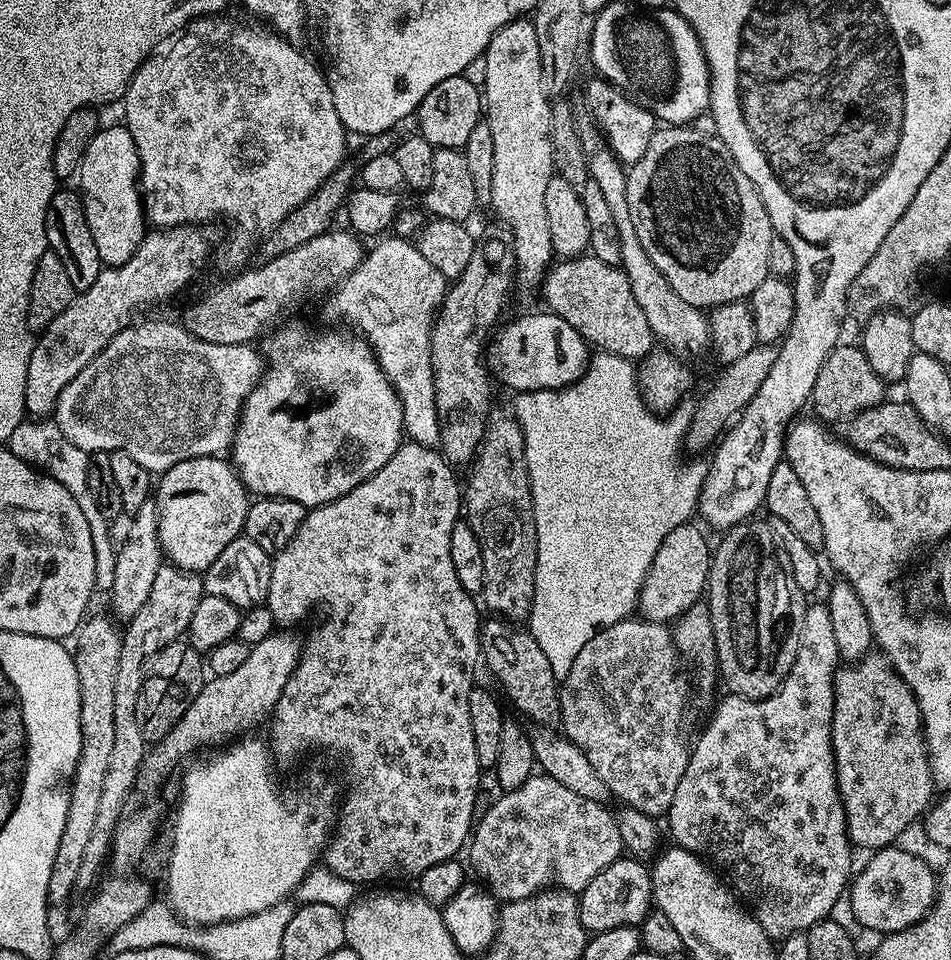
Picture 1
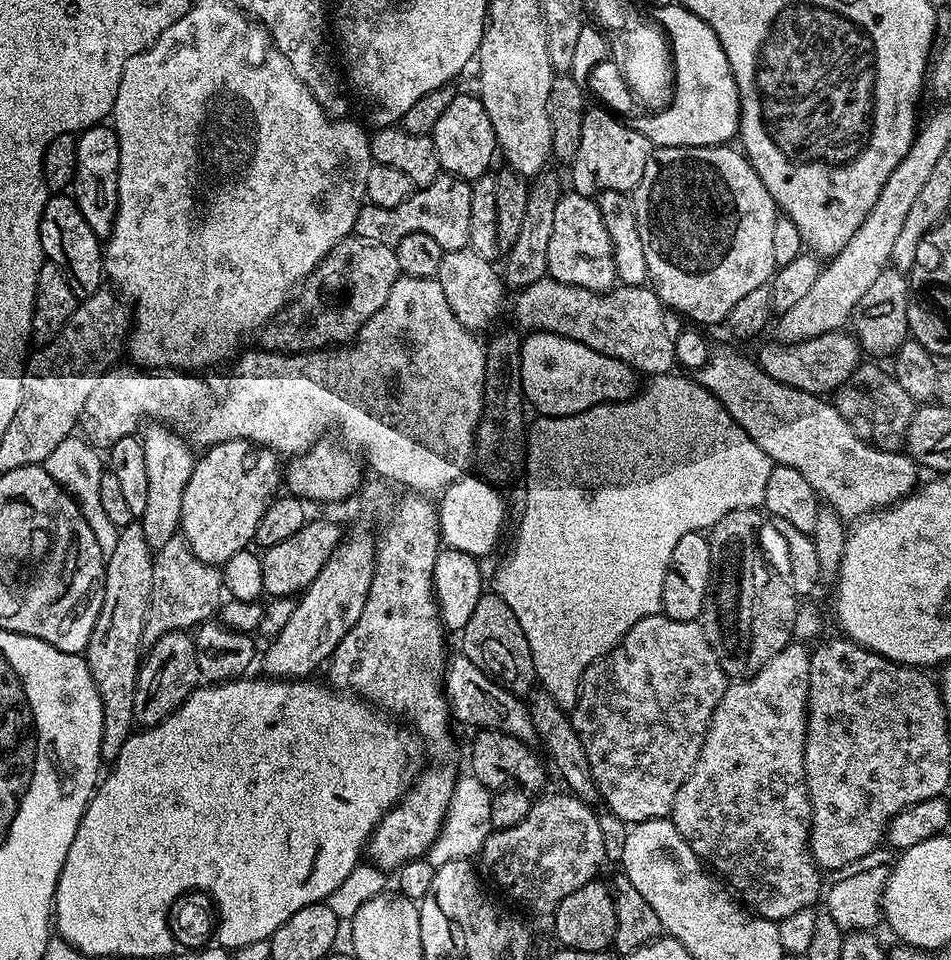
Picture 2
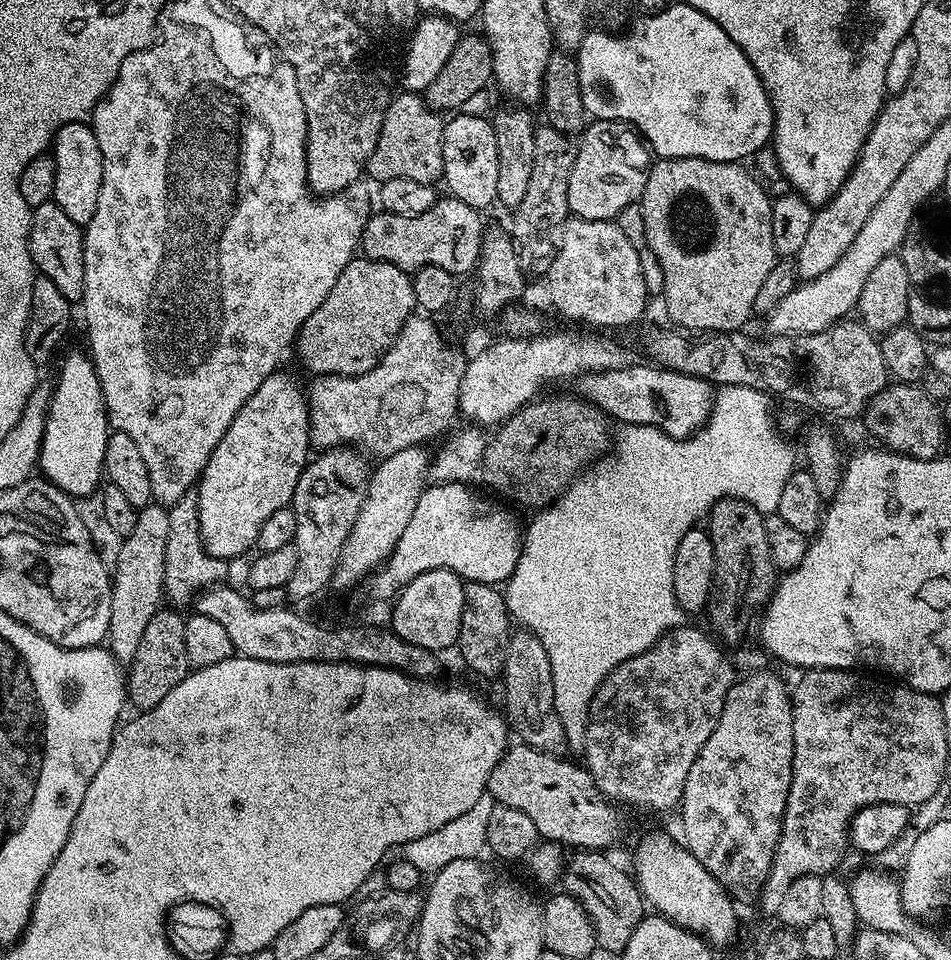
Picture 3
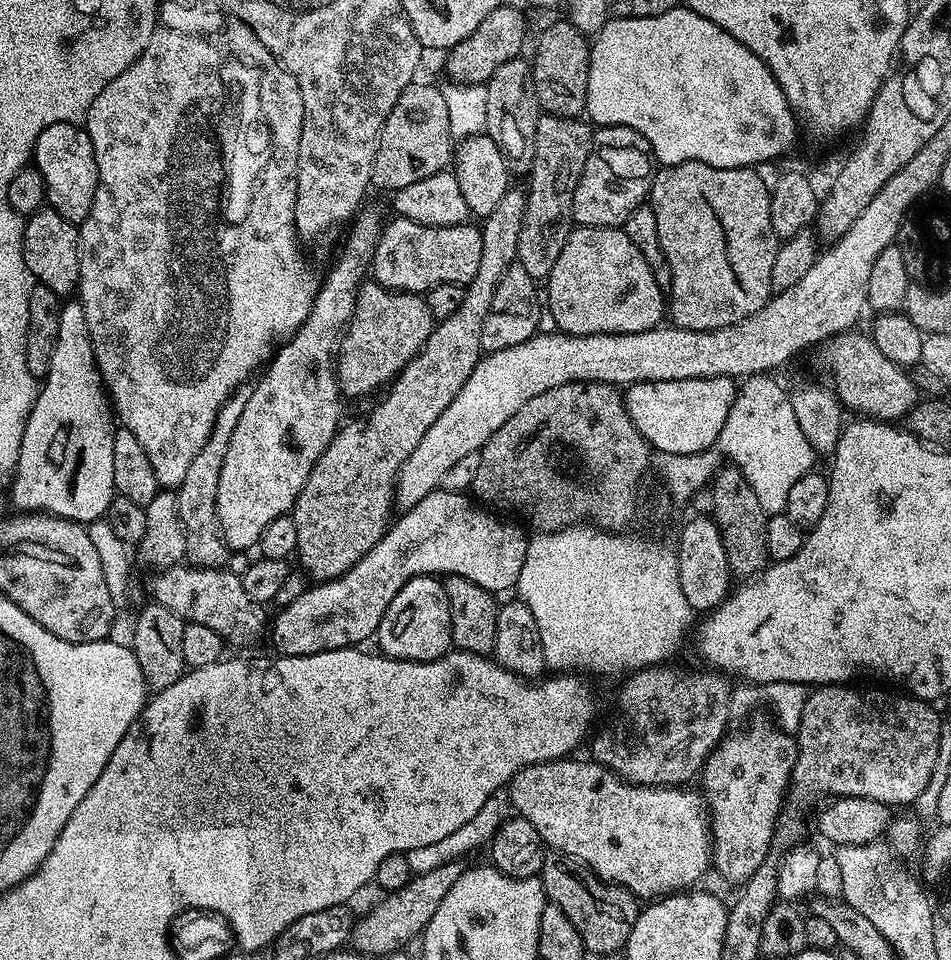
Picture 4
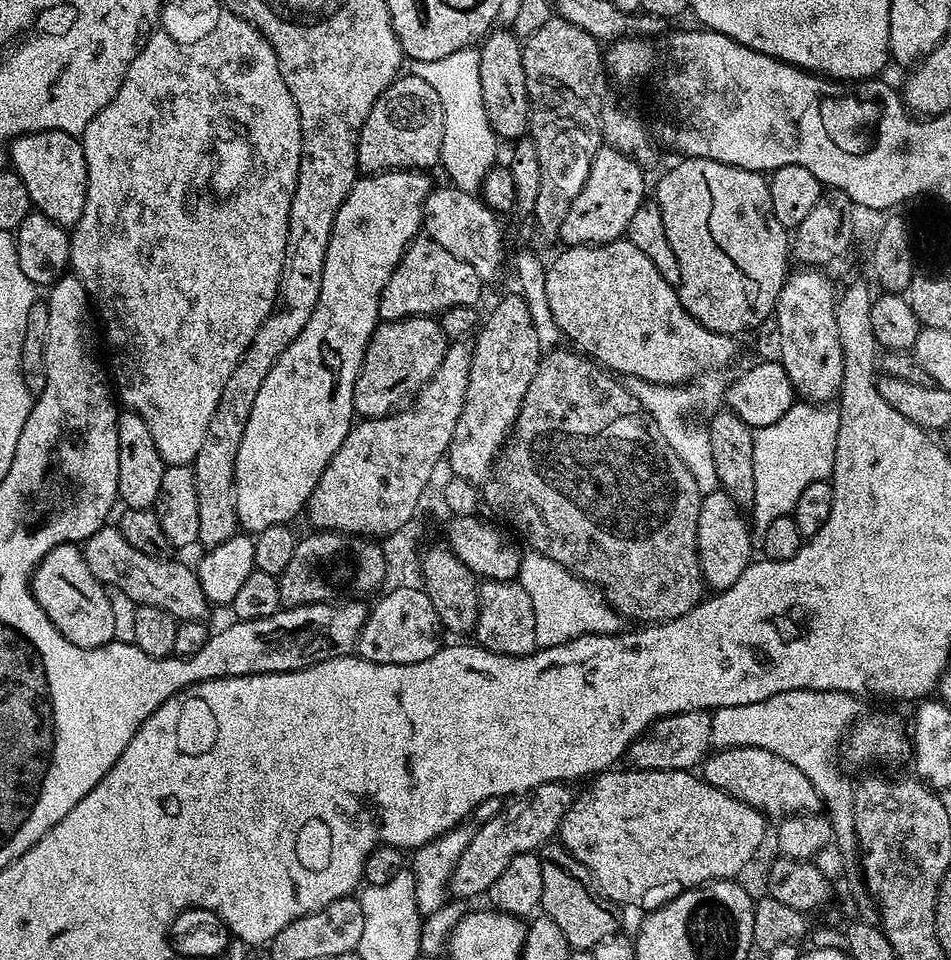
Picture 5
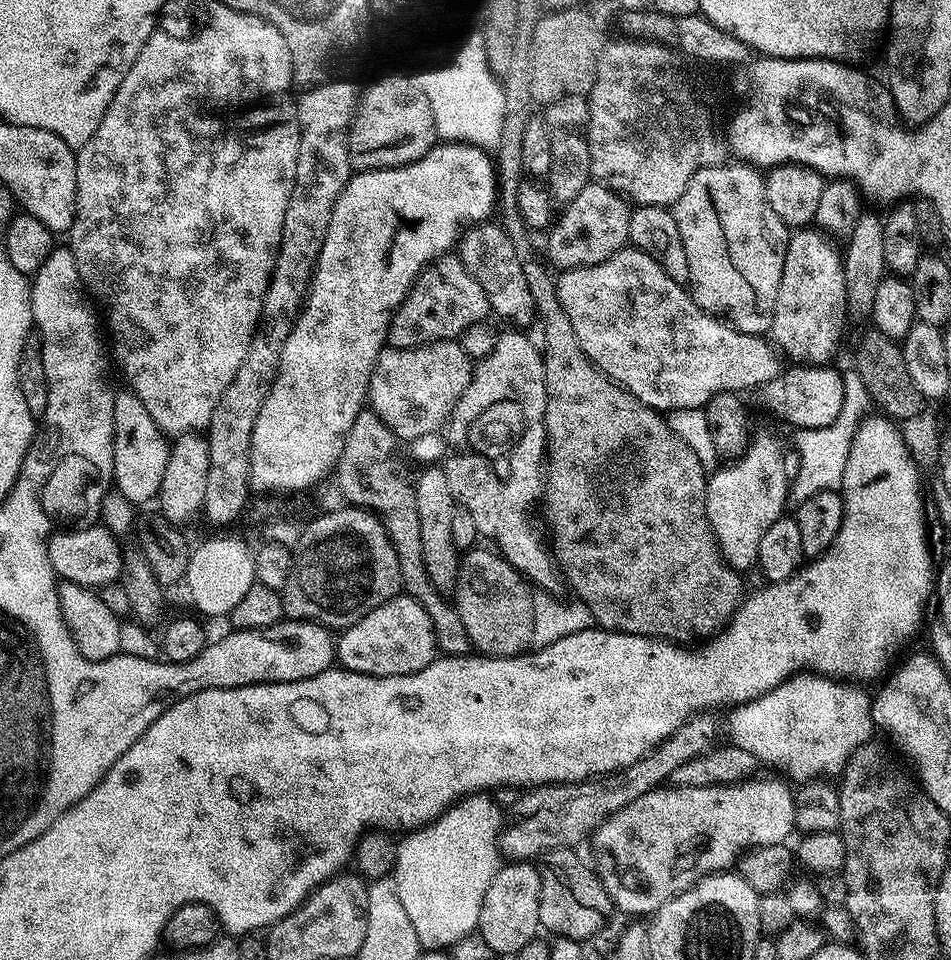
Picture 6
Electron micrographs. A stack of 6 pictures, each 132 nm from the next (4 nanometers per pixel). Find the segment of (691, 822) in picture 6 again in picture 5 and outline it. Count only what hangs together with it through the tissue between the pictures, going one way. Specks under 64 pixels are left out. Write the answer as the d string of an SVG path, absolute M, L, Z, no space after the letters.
M609 770L591 777L588 789L584 793L577 795L572 801L571 808L562 818L558 833L559 843L564 847L574 859L582 866L586 866L588 873L592 875L596 882L596 887L604 893L610 900L615 900L617 905L633 904L634 907L644 907L644 910L660 908L668 901L687 892L690 888L698 888L702 884L707 884L713 880L726 880L739 877L739 872L752 860L752 855L764 844L764 823L766 817L759 808L752 808L746 802L710 786L699 775L691 771L682 772L650 772L647 770L627 770L628 772L616 772Z

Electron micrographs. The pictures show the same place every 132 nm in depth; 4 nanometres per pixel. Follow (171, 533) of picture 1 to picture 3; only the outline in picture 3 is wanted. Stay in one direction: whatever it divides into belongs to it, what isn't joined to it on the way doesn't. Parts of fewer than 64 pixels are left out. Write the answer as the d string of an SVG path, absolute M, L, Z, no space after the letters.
M277 370L238 410L234 422L222 434L222 442L214 446L198 481L198 522L206 551L226 561L251 553L256 548L262 522L274 510L291 505L294 486L298 486L298 478L309 459L305 389L284 370Z

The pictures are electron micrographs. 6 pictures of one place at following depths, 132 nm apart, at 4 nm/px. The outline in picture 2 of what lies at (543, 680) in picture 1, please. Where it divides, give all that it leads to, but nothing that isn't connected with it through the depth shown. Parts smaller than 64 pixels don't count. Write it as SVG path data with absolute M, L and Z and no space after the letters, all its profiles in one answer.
M485 591L484 595L478 598L478 606L474 606L474 614L470 614L470 622L466 622L462 639L464 639L464 647L462 647L464 656L506 691L524 698L537 687L530 642L526 642L526 634L522 634L522 626L518 626L518 618L514 618L514 610L510 610L510 606L506 606L506 602L501 596L497 596L495 591Z

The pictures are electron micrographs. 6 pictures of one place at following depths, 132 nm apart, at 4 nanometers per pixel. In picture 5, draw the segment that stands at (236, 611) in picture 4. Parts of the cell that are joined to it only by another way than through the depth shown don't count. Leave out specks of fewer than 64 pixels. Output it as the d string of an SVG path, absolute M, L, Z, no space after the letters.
M105 526L83 541L82 551L90 574L109 589L126 594L137 606L145 604L158 610L166 610L178 622L185 620L204 620L207 617L210 601L195 571L191 567L179 564L173 558L161 558L142 554L134 550L126 538L122 538L119 527Z

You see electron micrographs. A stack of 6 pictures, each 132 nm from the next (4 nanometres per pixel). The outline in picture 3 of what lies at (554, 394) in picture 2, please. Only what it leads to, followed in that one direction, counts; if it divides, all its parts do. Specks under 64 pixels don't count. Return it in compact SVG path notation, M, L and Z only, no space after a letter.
M630 362L624 368L583 373L578 380L579 395L620 424L649 424L675 440L687 440L689 436L695 436L708 421L714 385L697 376L643 363Z

